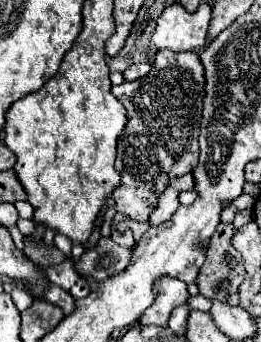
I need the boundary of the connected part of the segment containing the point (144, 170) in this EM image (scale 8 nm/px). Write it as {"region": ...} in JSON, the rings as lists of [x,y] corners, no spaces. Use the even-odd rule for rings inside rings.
{"region":[[[160,50],[160,52],[156,52],[156,60],[154,60],[152,68],[154,68],[154,70],[148,72],[148,74],[146,74],[144,78],[140,78],[140,80],[122,82],[120,86],[112,86],[114,96],[124,104],[124,108],[126,108],[126,112],[128,112],[128,124],[126,124],[124,132],[120,134],[120,138],[118,138],[118,158],[116,158],[116,166],[118,166],[118,172],[122,174],[122,180],[120,180],[120,186],[114,190],[112,198],[116,200],[116,210],[118,210],[118,212],[130,216],[132,220],[140,220],[140,222],[148,220],[150,212],[152,212],[152,210],[156,208],[156,204],[158,204],[158,196],[164,192],[164,188],[168,186],[168,182],[170,182],[172,178],[176,178],[176,176],[180,176],[180,174],[186,174],[186,172],[192,172],[192,170],[196,168],[196,164],[198,164],[198,154],[200,154],[200,152],[198,152],[198,124],[200,124],[200,118],[202,118],[204,68],[202,68],[202,62],[200,62],[198,54],[196,54],[196,52],[180,52],[180,54],[176,54],[176,52],[170,52],[170,50]]]}

